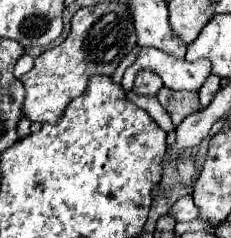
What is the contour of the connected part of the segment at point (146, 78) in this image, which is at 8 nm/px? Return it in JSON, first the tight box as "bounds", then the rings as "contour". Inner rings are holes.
{"bounds":[134,71,162,95],"contour":[[[140,71],[136,75],[136,81],[134,81],[134,93],[140,93],[140,95],[156,95],[162,87],[162,81],[156,73],[150,73],[150,71]]]}

